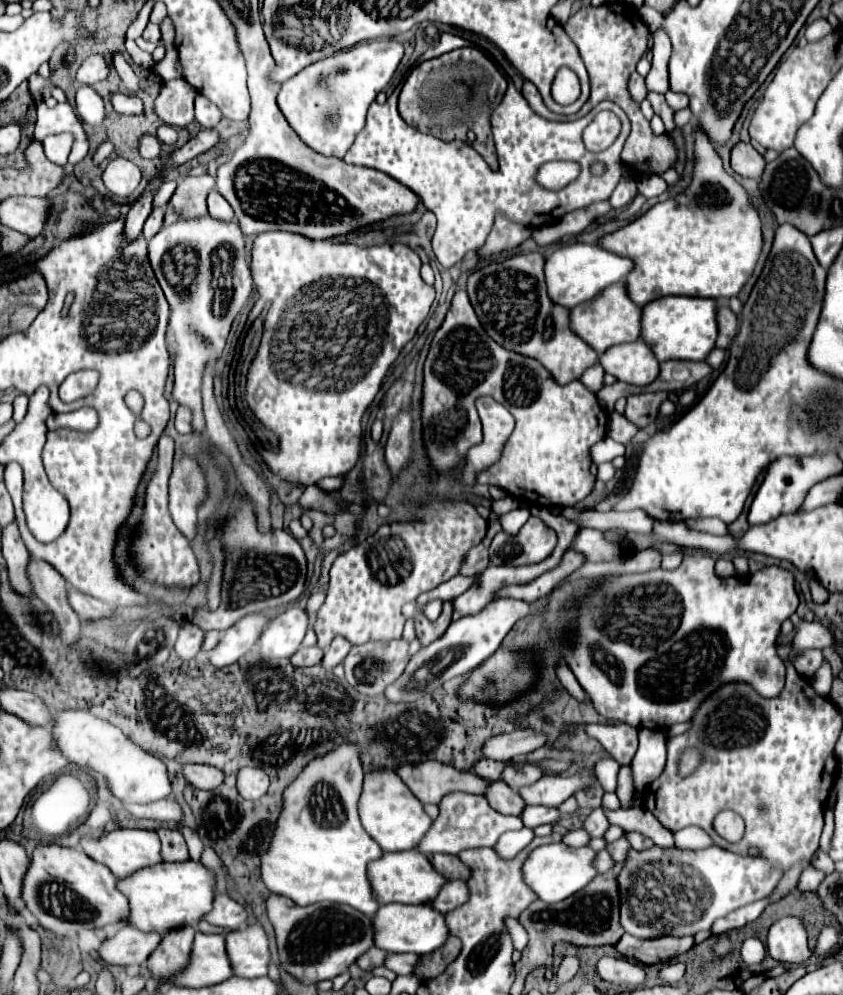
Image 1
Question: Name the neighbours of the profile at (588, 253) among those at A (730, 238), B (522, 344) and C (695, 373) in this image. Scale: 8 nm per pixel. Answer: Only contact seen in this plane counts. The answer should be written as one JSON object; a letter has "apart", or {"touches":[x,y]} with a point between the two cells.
{"A":{"touches":[620,256]},"B":{"touches":[546,287]},"C":"apart"}

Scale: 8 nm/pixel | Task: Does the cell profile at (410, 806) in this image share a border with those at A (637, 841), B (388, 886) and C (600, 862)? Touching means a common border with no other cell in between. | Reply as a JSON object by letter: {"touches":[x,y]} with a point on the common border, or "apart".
{"A":"apart","B":{"touches":[398,850]},"C":"apart"}

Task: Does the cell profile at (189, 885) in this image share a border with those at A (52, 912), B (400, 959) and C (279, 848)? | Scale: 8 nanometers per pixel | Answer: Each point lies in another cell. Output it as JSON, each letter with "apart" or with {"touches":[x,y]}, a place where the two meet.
{"A":{"touches":[125,897]},"B":"apart","C":"apart"}

